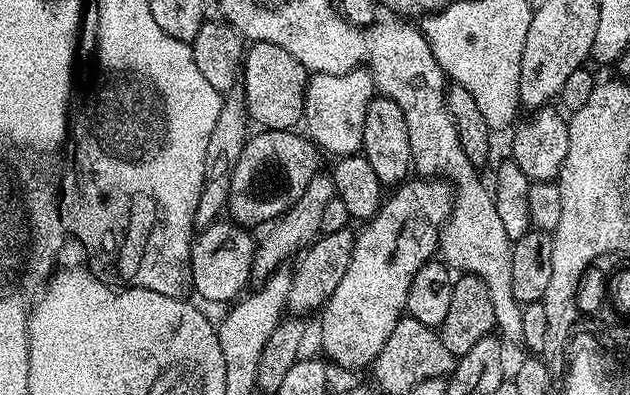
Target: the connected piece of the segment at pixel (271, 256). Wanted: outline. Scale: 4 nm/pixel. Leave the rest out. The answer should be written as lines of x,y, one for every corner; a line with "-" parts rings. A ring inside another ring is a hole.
320,171
311,179
308,187
304,187
304,195
300,195
300,199
296,199
296,203
292,203
290,210
277,218
265,230
267,233
263,237
259,236
257,238
254,246
252,267
250,268
251,278
255,282
261,283
269,279
277,269
281,269
287,264
286,260
290,256
293,258
299,250
309,245
311,241
315,240
323,232
322,216
325,215
326,208
330,205
330,200
335,200
335,197
336,190
333,176
326,174
325,177
325,172

